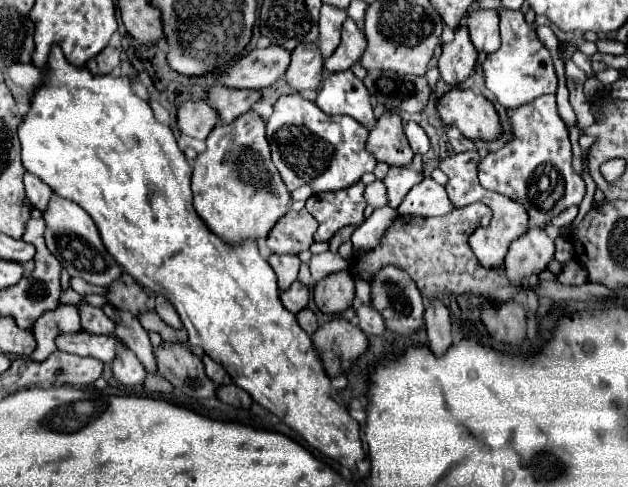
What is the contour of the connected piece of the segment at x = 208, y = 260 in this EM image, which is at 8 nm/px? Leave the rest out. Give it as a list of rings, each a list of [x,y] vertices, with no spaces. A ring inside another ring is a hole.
[[[53,47],[49,63],[47,63],[47,71],[43,71],[43,87],[39,87],[31,99],[31,109],[25,115],[25,121],[19,125],[19,141],[21,141],[21,157],[23,157],[23,165],[29,173],[41,177],[41,181],[45,181],[57,195],[71,199],[73,203],[77,203],[79,207],[83,207],[91,219],[95,221],[99,235],[107,247],[107,251],[113,255],[113,259],[145,289],[153,291],[153,293],[161,293],[165,295],[175,311],[179,313],[183,327],[189,333],[189,345],[193,347],[201,347],[209,357],[213,357],[213,361],[217,361],[219,365],[223,365],[227,369],[227,373],[233,377],[233,381],[245,389],[253,401],[257,401],[261,407],[269,409],[271,413],[275,413],[277,417],[281,417],[291,429],[295,429],[301,437],[305,437],[305,441],[321,451],[327,457],[333,457],[337,461],[341,461],[345,467],[355,469],[357,459],[365,457],[363,445],[361,445],[361,431],[359,431],[359,423],[355,419],[349,417],[347,413],[347,403],[343,407],[343,399],[339,389],[335,389],[331,385],[331,379],[325,375],[325,369],[317,357],[317,351],[313,349],[313,343],[309,341],[309,335],[297,325],[297,319],[293,313],[289,313],[281,301],[279,301],[279,287],[277,287],[277,279],[275,273],[271,269],[271,265],[259,255],[257,243],[253,239],[245,239],[241,241],[241,245],[231,245],[225,243],[223,239],[219,239],[213,231],[209,231],[209,227],[203,223],[203,219],[197,215],[197,211],[193,209],[193,195],[191,195],[191,187],[189,187],[189,177],[191,177],[191,165],[187,163],[183,151],[177,147],[177,141],[173,135],[173,131],[159,123],[153,117],[153,111],[149,107],[147,101],[139,99],[129,85],[127,77],[113,77],[113,75],[105,75],[105,77],[93,77],[85,67],[77,69],[73,65],[69,65],[63,57],[63,51],[59,47]]]

